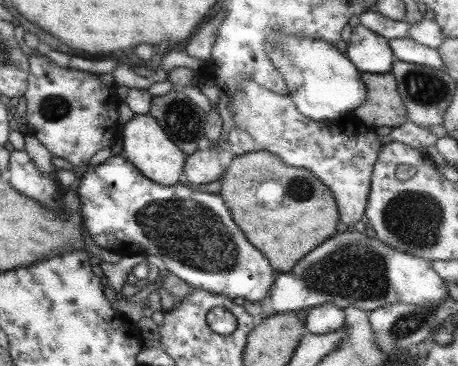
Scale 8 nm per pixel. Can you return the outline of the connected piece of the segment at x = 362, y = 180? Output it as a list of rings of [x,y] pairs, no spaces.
[[[241,81],[235,93],[230,96],[231,102],[236,109],[236,114],[233,114],[236,125],[246,129],[262,150],[276,155],[288,167],[310,171],[332,191],[342,223],[354,225],[364,217],[371,189],[373,167],[382,147],[374,127],[367,126],[353,114],[344,116],[340,120],[312,121],[297,110],[296,104],[289,95],[280,95],[264,89],[253,81]]]

